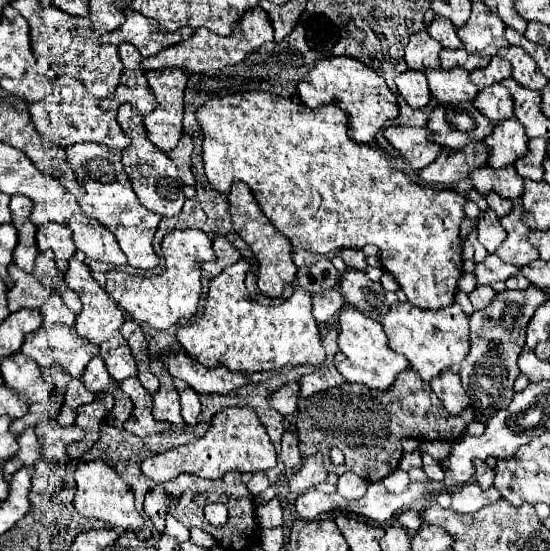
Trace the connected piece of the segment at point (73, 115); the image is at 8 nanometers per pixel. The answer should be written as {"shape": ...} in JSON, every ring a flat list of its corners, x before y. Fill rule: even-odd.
{"shape":[[35,56,35,58,37,59,35,61,37,73,47,75,53,83,53,93,49,97,45,97,43,101,37,101,35,105,29,105,29,113,33,111,33,123,37,123,45,139,51,139,61,147,69,147,69,145,83,143,83,141,105,143,105,145,119,147,119,149,125,149,129,145,129,137,125,137,121,125,117,125,117,113,103,111,99,107,99,99,87,93,83,81,71,75,56,75,45,57]]}

